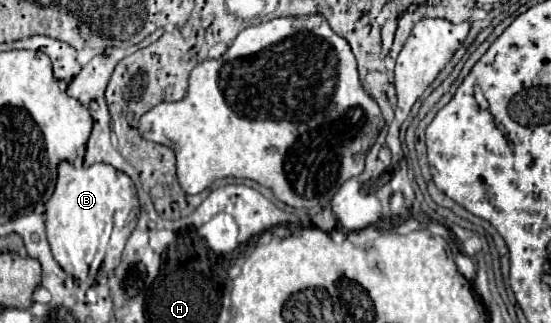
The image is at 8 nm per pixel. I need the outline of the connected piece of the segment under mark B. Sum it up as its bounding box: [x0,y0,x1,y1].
[45,161,139,279]

